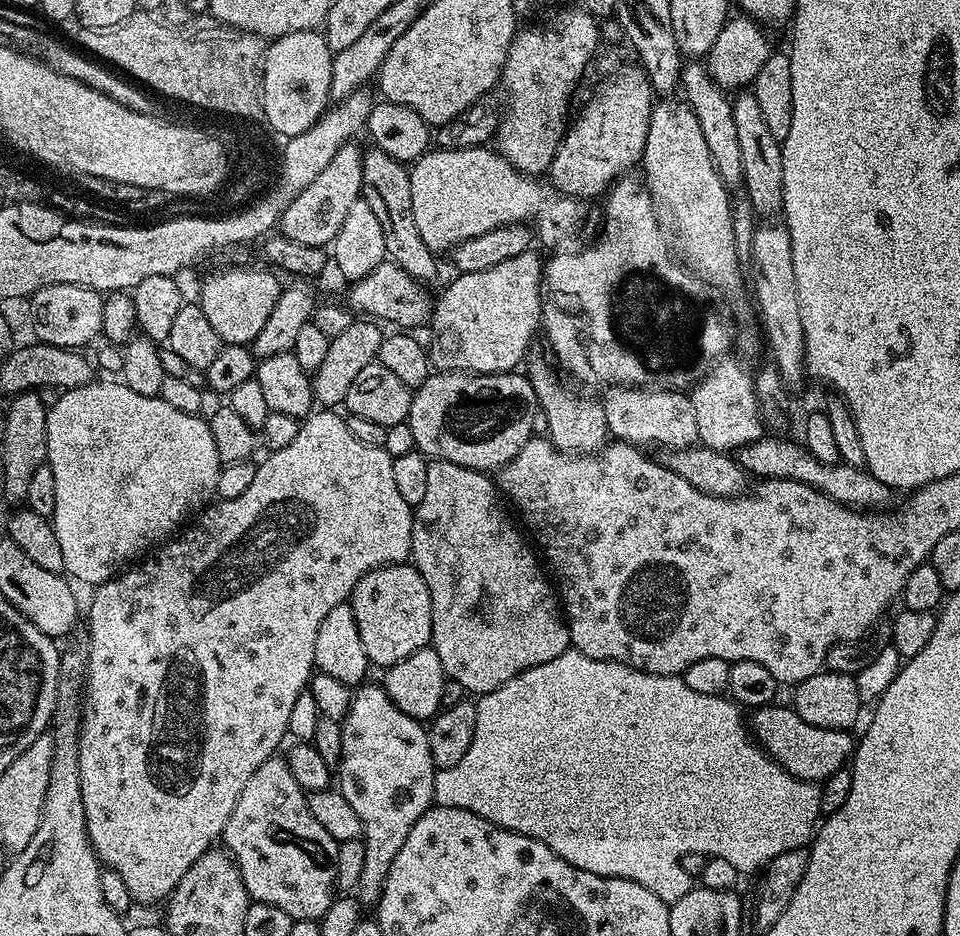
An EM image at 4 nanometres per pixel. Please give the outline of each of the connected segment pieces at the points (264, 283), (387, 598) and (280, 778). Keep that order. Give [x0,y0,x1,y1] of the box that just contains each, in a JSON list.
[[198,268,282,345],[350,563,432,665],[222,758,337,920]]

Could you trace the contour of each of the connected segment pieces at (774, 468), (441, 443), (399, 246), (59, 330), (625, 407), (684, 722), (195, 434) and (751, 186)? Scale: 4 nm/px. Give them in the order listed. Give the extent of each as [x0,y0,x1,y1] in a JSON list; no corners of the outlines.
[[736,436,893,510],[406,370,538,474],[360,146,437,285],[27,284,104,349],[602,386,699,450],[433,650,821,902],[46,380,222,586],[731,90,784,218]]

